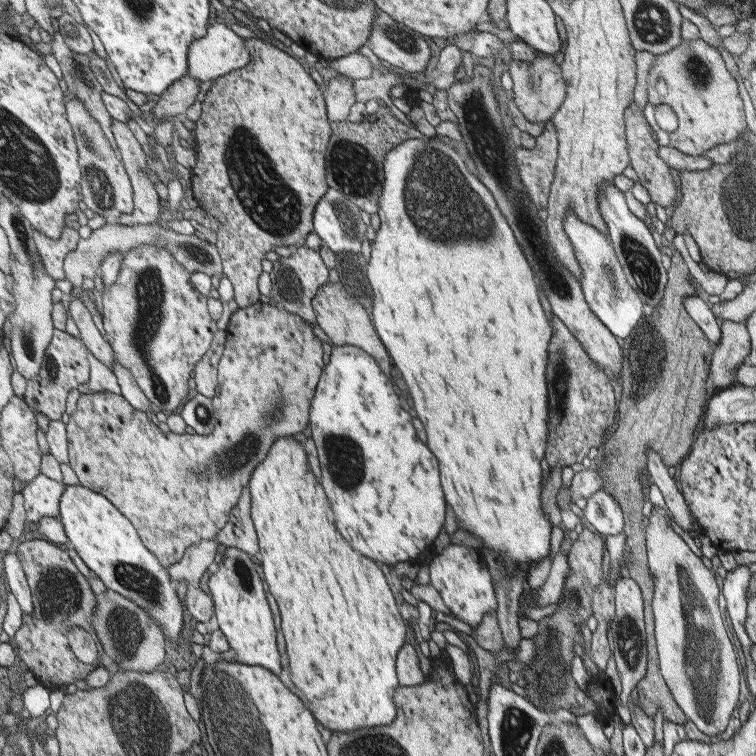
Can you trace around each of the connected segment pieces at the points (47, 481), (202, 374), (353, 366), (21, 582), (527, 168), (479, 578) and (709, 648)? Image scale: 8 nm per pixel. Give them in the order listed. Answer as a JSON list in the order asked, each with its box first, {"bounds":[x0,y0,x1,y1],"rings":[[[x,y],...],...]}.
[{"bounds":[23,473,67,521],"rings":[[[43,473],[35,480],[26,483],[23,497],[23,508],[26,510],[25,521],[59,521],[60,500],[67,486],[53,480]]]},{"bounds":[193,329,226,399],"rings":[[[219,329],[214,332],[214,338],[211,342],[210,349],[197,362],[193,368],[193,380],[197,393],[206,398],[213,399],[215,397],[215,387],[217,387],[217,363],[223,352],[226,339],[226,332]]]},{"bounds":[309,343,445,566],"rings":[[[347,343],[331,346],[329,362],[320,374],[309,410],[309,430],[320,466],[318,479],[325,482],[325,490],[329,490],[329,498],[333,498],[333,510],[337,510],[337,526],[341,526],[341,534],[357,546],[357,552],[388,566],[405,562],[407,556],[415,558],[423,552],[437,538],[445,516],[437,460],[415,436],[411,416],[403,414],[393,384],[379,370],[372,356]]]},{"bounds":[4,553,34,614],"rings":[[[9,553],[6,555],[4,563],[7,589],[17,597],[24,614],[33,614],[34,598],[32,588],[20,556],[17,553]]]},{"bounds":[514,123,558,206],"rings":[[[544,123],[542,133],[535,139],[533,148],[514,147],[514,161],[523,184],[533,194],[533,204],[546,206],[557,158],[558,140],[553,123]]]},{"bounds":[429,543,496,627],"rings":[[[450,543],[439,553],[433,553],[429,568],[430,585],[440,594],[444,605],[455,618],[475,627],[485,613],[496,610],[496,597],[491,574],[478,551]]]},{"bounds":[644,506,740,736],"rings":[[[653,506],[649,516],[645,517],[646,527],[644,528],[646,561],[654,586],[651,606],[653,622],[655,622],[654,639],[655,646],[657,646],[658,667],[668,691],[687,720],[691,721],[703,734],[715,736],[725,730],[731,710],[737,704],[740,689],[737,658],[735,658],[731,642],[727,639],[725,623],[723,624],[719,609],[717,609],[719,586],[711,570],[701,563],[701,559],[697,558],[679,535],[671,529],[669,521],[667,512],[663,508]]]}]

